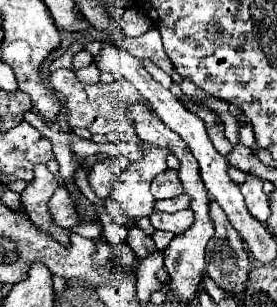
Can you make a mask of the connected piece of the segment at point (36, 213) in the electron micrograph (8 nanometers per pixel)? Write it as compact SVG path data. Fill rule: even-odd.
M39 165L33 171L35 171L35 179L29 181L25 191L21 193L25 211L31 219L31 223L35 223L35 227L39 227L39 231L51 235L57 243L69 247L71 231L55 225L55 221L51 219L51 213L49 213L49 199L55 193L55 189L61 187L61 183L45 165Z

